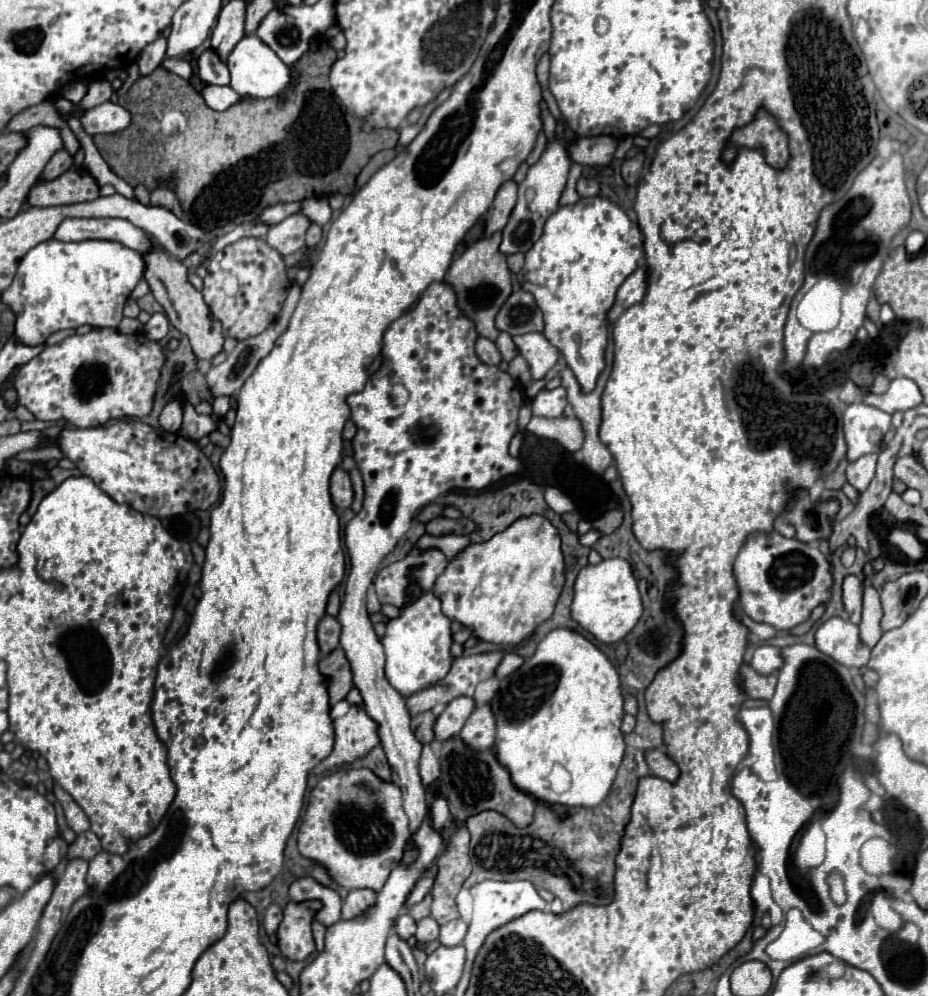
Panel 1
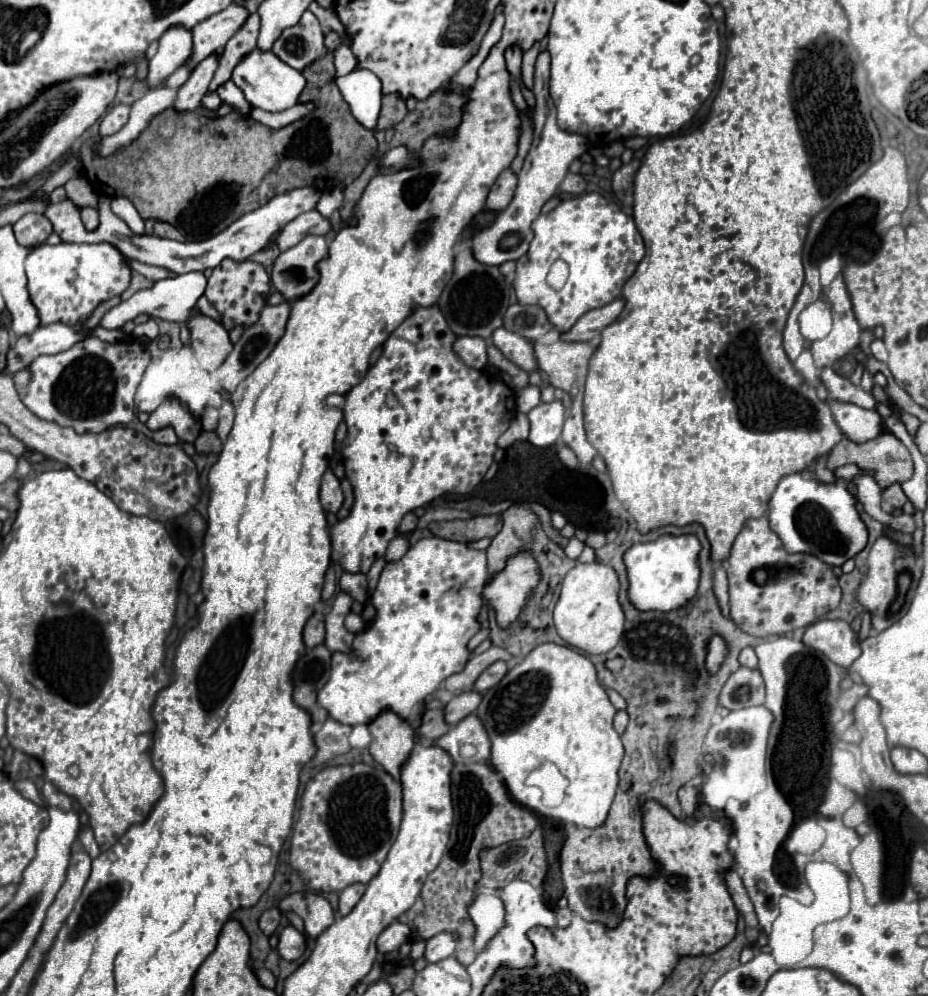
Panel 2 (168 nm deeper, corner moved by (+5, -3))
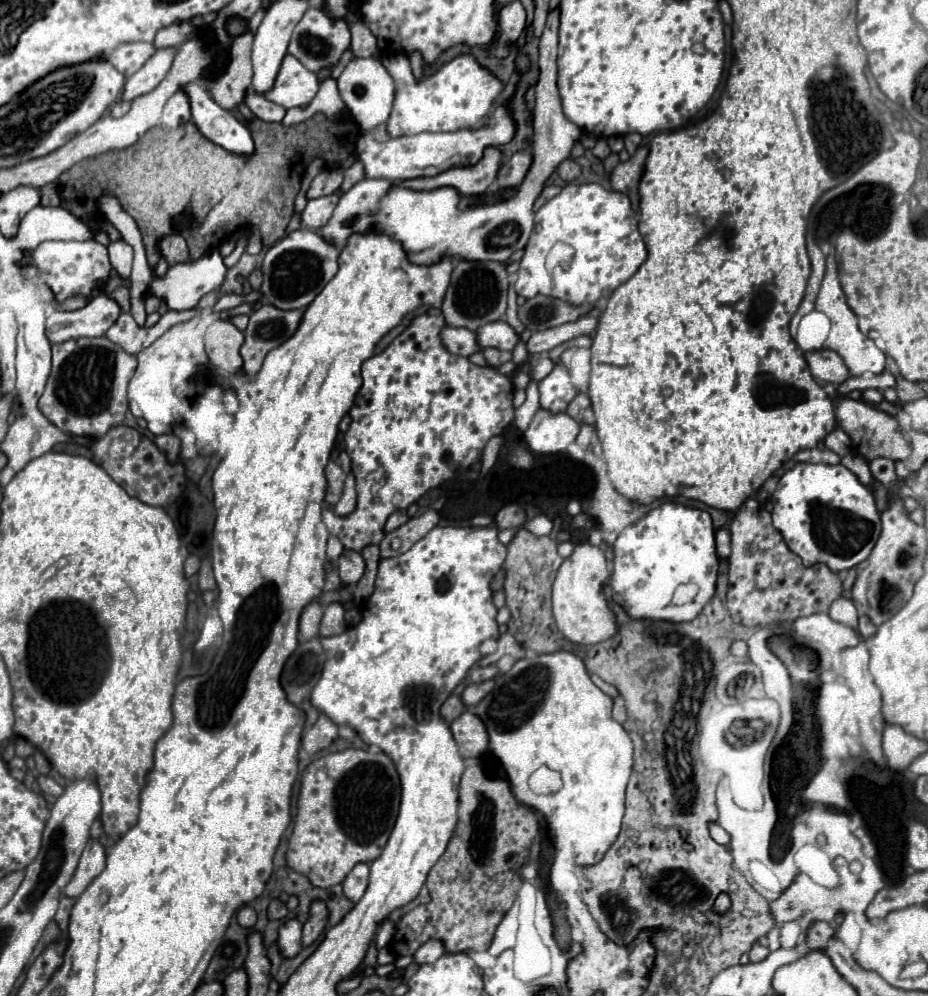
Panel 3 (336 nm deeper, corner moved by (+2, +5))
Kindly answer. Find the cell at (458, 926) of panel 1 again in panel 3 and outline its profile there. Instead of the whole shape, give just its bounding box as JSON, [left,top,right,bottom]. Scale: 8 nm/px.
[414,939,446,965]

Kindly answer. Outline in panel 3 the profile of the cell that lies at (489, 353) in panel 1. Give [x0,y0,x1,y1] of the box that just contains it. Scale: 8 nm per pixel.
[442,327,482,357]

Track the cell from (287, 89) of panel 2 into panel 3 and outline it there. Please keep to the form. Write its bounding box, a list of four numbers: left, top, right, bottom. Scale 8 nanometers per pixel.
[264,55,318,109]

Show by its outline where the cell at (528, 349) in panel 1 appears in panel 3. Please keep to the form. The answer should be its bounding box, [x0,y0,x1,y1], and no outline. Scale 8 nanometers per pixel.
[476,321,520,351]

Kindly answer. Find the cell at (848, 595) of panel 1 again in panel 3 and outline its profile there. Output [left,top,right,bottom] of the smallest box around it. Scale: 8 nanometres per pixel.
[858,613,876,639]

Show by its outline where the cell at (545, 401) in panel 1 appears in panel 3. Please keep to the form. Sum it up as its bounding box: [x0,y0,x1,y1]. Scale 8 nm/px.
[524,409,580,453]

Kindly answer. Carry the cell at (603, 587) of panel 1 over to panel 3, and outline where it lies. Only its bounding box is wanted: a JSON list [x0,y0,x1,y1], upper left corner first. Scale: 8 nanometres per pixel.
[552,543,616,645]

